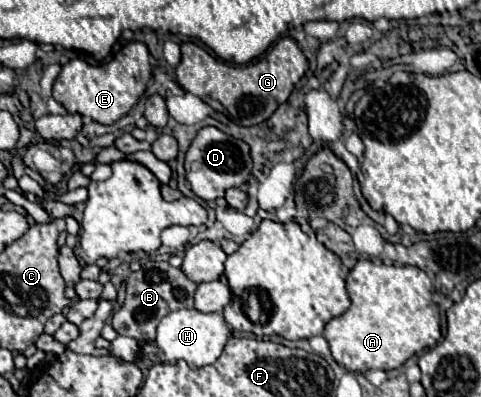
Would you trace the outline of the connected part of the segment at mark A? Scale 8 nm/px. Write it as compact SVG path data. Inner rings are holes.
M362 259L354 265L354 269L346 277L346 291L350 295L350 309L340 317L334 317L324 327L324 339L330 343L332 357L346 367L348 371L366 373L370 369L398 369L404 365L412 355L422 349L434 347L440 341L440 313L438 305L432 303L432 281L430 277L416 267L404 265L384 265L380 261Z

